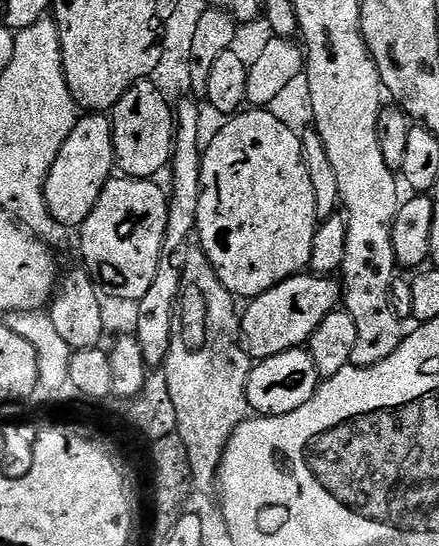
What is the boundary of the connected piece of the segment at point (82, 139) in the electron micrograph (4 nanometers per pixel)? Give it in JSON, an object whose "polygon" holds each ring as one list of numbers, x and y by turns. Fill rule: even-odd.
{"polygon":[[103,115,80,116,76,120,73,131,65,139,65,143,61,143,61,151,57,151,57,159,53,159,53,167,45,179,45,191,43,192,45,203,56,226,68,225,72,231,78,230,85,223,85,219,89,219,89,211,93,211,105,183,111,180,116,169,110,120]]}

